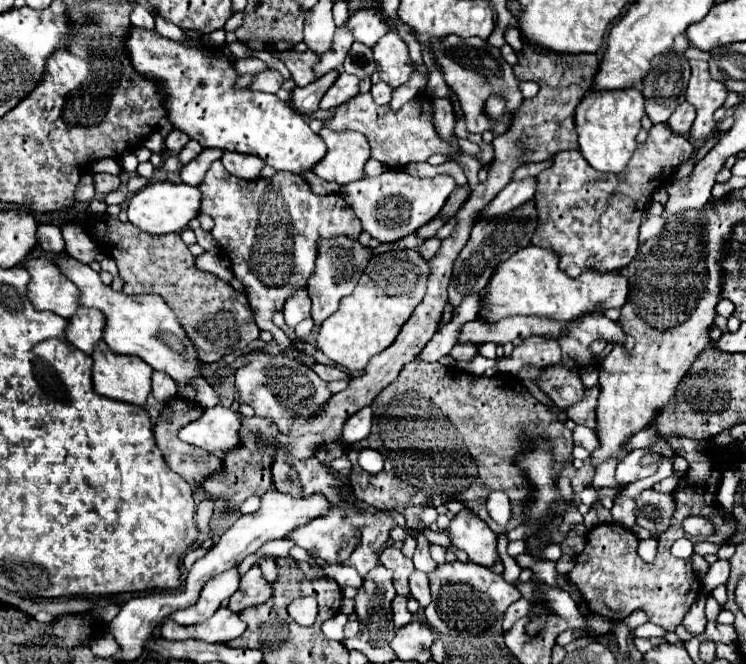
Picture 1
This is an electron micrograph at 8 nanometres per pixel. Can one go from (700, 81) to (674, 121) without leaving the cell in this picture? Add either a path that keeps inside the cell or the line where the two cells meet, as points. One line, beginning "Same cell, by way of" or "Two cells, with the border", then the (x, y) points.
Two cells, with the border (686, 100), (691, 105), (693, 105), (694, 110), (696, 110), (696, 119), (694, 120), (693, 126), (690, 128), (690, 133), (688, 134), (688, 136)

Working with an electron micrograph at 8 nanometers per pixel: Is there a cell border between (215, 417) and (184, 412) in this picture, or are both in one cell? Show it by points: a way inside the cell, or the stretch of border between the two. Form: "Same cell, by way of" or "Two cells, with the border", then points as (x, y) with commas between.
Two cells, with the border (204, 410), (202, 417), (199, 420), (186, 424), (186, 427), (183, 427), (178, 432), (178, 436), (181, 441), (219, 457)

